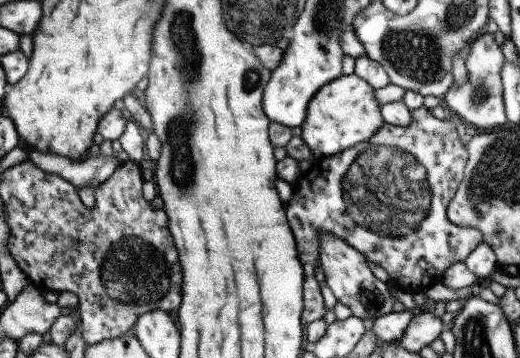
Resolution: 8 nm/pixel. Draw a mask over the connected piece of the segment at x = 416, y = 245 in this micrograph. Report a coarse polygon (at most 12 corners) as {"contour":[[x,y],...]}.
{"contour":[[427,107],[316,159],[287,203],[305,325],[322,235],[421,292],[483,242],[446,211],[468,160]]}

